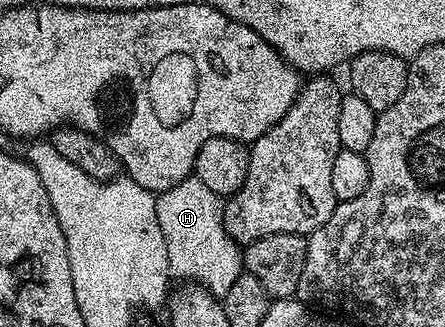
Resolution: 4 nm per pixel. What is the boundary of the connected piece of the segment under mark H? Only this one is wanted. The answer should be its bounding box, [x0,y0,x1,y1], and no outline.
[157,176,243,300]

